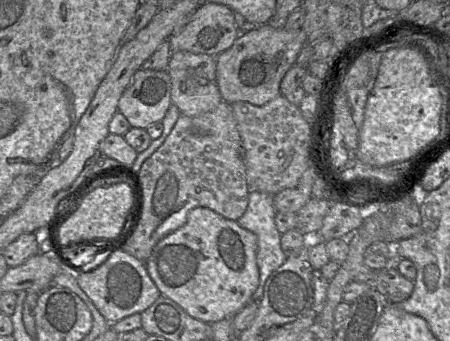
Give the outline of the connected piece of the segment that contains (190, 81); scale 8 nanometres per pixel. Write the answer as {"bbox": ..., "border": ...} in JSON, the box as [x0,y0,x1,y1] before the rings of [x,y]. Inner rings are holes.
{"bbox":[168,51,223,116],"border":[[[188,51],[172,52],[168,69],[171,78],[171,103],[186,116],[212,111],[223,100],[216,80],[216,56]]]}

